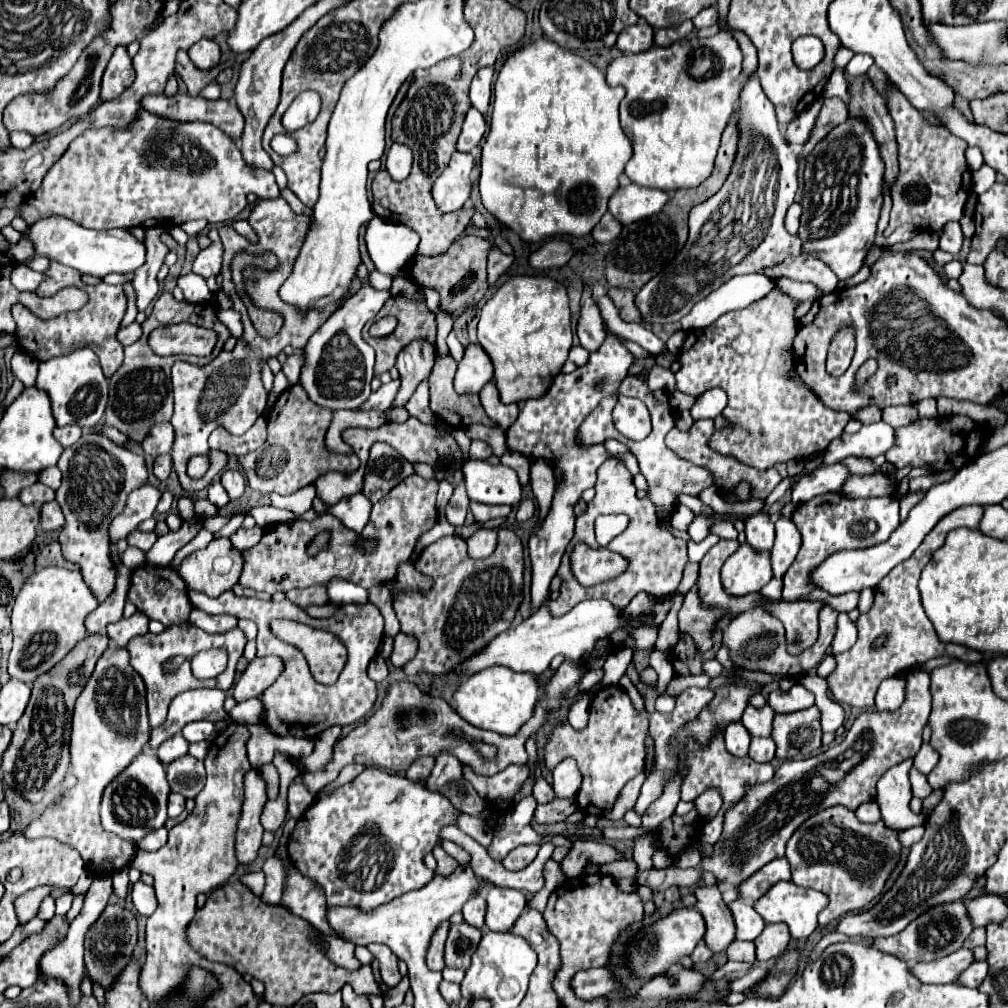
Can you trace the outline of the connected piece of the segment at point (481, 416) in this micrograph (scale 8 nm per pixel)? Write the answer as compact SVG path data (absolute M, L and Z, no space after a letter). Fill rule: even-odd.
M434 351L434 367L428 379L430 387L430 409L436 417L440 417L444 423L450 427L470 427L470 425L488 425L496 427L496 423L484 413L478 393L468 393L468 395L458 395L452 387L454 373L456 373L456 361L448 353L444 357Z

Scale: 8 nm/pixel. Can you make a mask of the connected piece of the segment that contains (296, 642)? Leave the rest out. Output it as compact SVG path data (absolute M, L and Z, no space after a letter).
M274 619L270 623L270 631L280 641L302 651L316 681L332 685L338 679L340 671L346 665L346 647L338 639L338 635L290 619Z

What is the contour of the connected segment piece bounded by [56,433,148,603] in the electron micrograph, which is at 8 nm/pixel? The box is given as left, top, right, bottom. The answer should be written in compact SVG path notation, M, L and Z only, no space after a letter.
M96 433L82 435L76 445L64 449L58 469L62 471L62 487L56 491L56 501L66 517L64 529L60 531L62 555L80 565L82 577L98 603L104 603L116 585L116 567L110 559L110 537L108 525L124 509L124 501L130 491L146 483L148 473L144 457L100 437Z

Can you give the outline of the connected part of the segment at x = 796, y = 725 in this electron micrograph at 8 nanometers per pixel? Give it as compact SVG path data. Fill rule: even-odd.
M816 705L796 713L774 717L772 739L778 747L776 757L782 761L808 757L812 751L818 751L820 737L820 711Z

